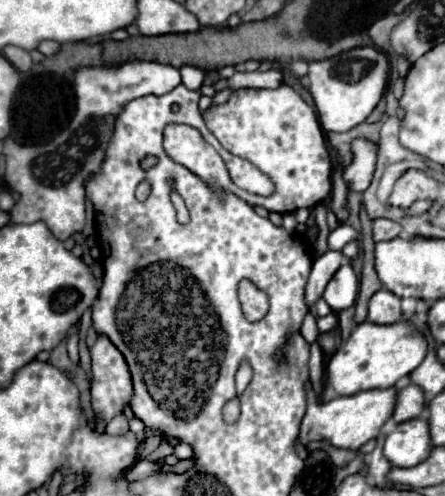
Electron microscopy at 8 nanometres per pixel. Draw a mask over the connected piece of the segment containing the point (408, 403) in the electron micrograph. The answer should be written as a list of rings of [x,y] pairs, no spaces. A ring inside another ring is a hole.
[[[408,384],[402,390],[398,390],[394,412],[392,412],[392,418],[396,422],[412,420],[412,418],[420,416],[422,410],[424,410],[424,394],[422,394],[422,390],[418,386]]]

